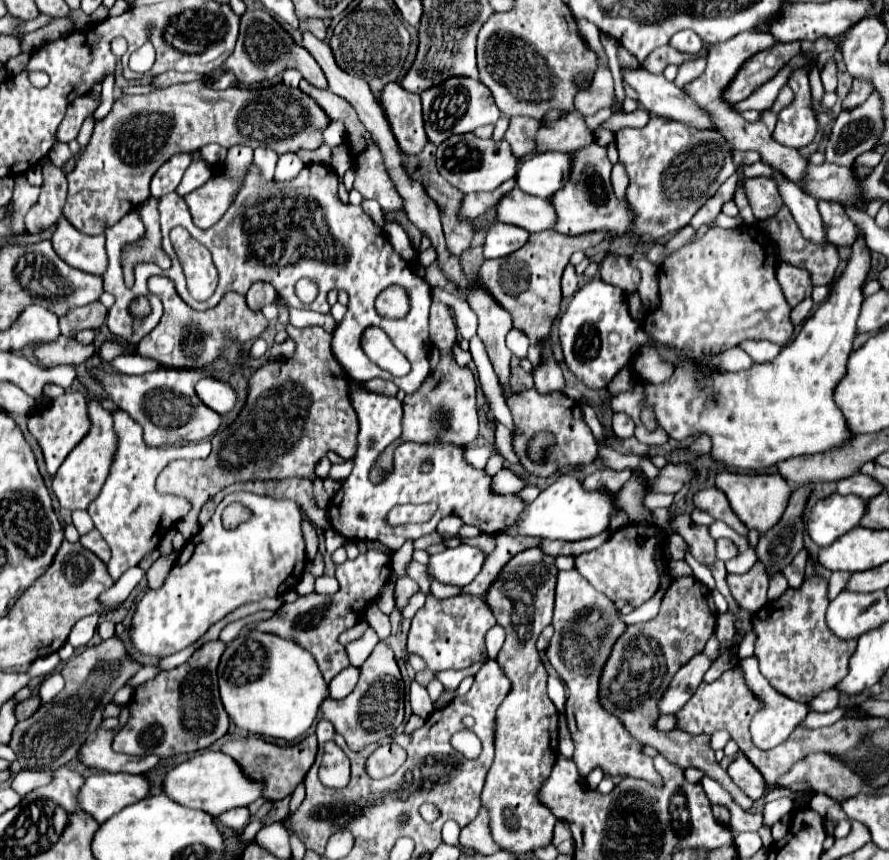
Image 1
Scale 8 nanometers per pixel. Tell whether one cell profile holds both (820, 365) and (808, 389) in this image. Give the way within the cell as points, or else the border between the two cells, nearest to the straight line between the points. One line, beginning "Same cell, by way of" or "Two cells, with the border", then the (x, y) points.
Same cell, by way of (807, 388)

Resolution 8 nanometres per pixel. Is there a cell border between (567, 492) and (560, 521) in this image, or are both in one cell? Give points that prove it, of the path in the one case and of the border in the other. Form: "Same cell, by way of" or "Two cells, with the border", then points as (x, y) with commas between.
Same cell, by way of (560, 504)

